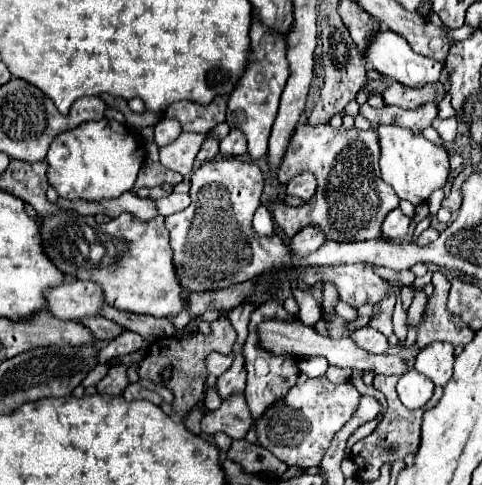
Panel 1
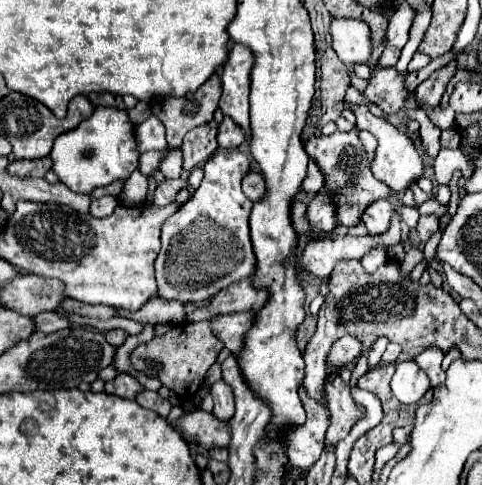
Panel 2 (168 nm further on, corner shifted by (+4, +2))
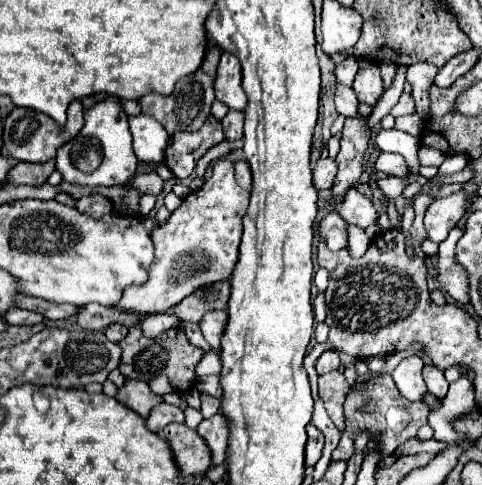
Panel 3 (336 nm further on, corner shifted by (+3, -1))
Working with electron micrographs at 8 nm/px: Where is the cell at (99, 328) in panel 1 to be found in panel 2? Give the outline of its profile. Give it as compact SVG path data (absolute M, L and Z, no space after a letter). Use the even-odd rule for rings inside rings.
M56 311L52 313L42 313L42 315L36 315L36 323L38 323L38 331L44 331L44 333L50 333L50 331L58 331L58 329L64 329L64 327L70 327L72 321L68 321L66 317L58 315Z

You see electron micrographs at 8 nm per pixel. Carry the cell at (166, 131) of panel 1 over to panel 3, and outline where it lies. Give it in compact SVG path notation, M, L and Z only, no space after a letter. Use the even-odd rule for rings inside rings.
M147 114L129 116L129 128L133 134L133 152L141 164L157 164L163 162L163 152L169 140L167 130L155 118Z

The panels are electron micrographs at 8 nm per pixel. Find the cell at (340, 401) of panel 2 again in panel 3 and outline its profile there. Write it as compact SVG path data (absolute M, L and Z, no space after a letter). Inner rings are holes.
M335 370L325 376L319 376L319 398L323 400L329 418L335 422L335 426L339 430L343 430L343 424L345 424L343 402L345 402L347 390L349 390L349 384L347 384L343 372Z

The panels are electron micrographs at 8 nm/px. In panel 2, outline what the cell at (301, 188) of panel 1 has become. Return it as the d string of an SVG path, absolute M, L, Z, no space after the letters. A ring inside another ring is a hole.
M314 161L308 163L308 175L302 181L302 191L306 193L318 193L318 189L322 189L324 181L322 181L322 173L318 169L318 165L314 165Z

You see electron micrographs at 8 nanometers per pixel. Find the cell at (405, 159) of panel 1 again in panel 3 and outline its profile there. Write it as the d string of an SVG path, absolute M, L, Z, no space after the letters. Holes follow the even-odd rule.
M337 82L337 90L335 90L335 108L341 116L357 116L357 98L355 98L355 92L351 86L345 86L345 84L339 84Z

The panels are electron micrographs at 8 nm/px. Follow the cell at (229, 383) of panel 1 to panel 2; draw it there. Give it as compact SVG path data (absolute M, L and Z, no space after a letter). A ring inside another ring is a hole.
M224 379L210 385L210 395L214 399L214 415L218 419L230 419L234 415L234 391L226 385Z

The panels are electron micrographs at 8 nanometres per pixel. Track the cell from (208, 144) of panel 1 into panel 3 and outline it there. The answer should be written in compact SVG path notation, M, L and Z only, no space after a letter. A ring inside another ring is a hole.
M209 116L207 122L197 132L175 132L167 144L165 164L179 178L185 180L193 174L195 162L215 144L223 142L225 134L221 122L215 116Z

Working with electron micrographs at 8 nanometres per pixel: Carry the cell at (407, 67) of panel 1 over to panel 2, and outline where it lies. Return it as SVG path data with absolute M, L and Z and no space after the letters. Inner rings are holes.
M332 19L332 45L338 57L348 63L370 63L372 31L358 19Z

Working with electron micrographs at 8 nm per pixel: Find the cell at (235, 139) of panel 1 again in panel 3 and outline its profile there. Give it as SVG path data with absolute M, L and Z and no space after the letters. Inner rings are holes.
M237 110L227 112L227 116L221 120L227 140L239 140L243 136L243 120L245 120L243 112L237 112Z

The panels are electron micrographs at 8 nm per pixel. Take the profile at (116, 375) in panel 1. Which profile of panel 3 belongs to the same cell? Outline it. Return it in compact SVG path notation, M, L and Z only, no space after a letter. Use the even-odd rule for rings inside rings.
M127 380L123 388L117 392L117 400L127 408L135 410L141 418L147 418L151 408L161 404L163 398L149 390L149 384L143 380Z

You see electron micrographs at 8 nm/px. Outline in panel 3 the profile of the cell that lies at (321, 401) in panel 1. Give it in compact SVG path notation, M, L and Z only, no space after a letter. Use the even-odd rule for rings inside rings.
M313 424L307 426L307 432L309 432L309 440L305 446L305 466L315 466L323 450L323 434Z

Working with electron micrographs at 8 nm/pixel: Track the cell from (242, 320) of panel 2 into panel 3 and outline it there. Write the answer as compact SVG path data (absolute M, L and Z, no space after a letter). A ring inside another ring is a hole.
M211 310L199 322L205 340L209 342L209 346L213 350L219 350L219 340L221 340L221 332L223 332L225 322L227 322L227 312L225 310Z

